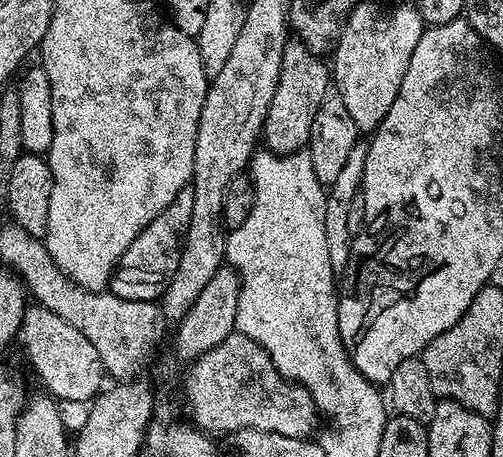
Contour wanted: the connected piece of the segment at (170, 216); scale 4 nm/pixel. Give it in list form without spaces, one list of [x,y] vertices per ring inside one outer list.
[[[190,187],[177,191],[173,203],[139,232],[137,239],[121,255],[119,266],[111,276],[110,292],[130,301],[158,302],[169,287],[177,267],[181,263],[183,240],[189,231],[189,219],[193,219],[193,191]]]

